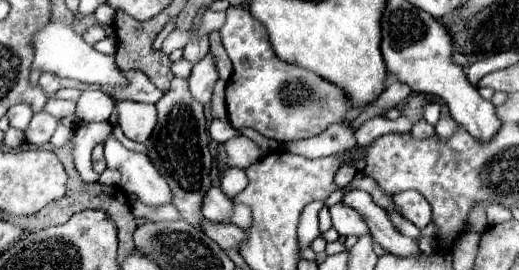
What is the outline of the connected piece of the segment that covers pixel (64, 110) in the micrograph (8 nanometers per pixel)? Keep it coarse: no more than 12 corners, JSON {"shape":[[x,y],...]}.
{"shape":[[48,100],[44,110],[60,120],[76,112],[74,100]]}

